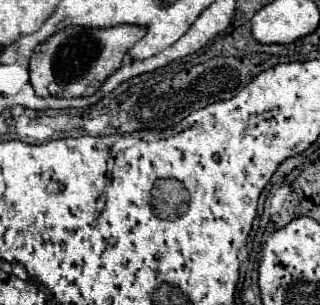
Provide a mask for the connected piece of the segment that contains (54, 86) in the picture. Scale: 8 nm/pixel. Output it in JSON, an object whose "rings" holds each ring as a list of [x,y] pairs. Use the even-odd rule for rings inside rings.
{"rings":[[[69,26],[67,32],[55,32],[49,40],[41,42],[29,62],[31,86],[37,96],[75,98],[95,94],[103,82],[121,66],[127,50],[145,36],[141,26],[113,26],[113,28],[83,28]]]}

